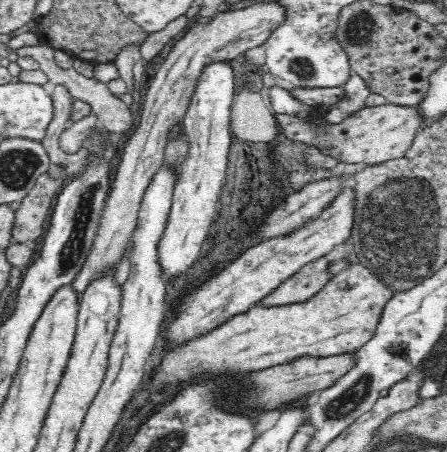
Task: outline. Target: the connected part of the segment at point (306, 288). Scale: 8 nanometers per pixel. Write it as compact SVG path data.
M319 257L303 265L293 276L276 286L266 297L258 300L258 306L283 306L305 302L319 292L331 278L328 261Z

